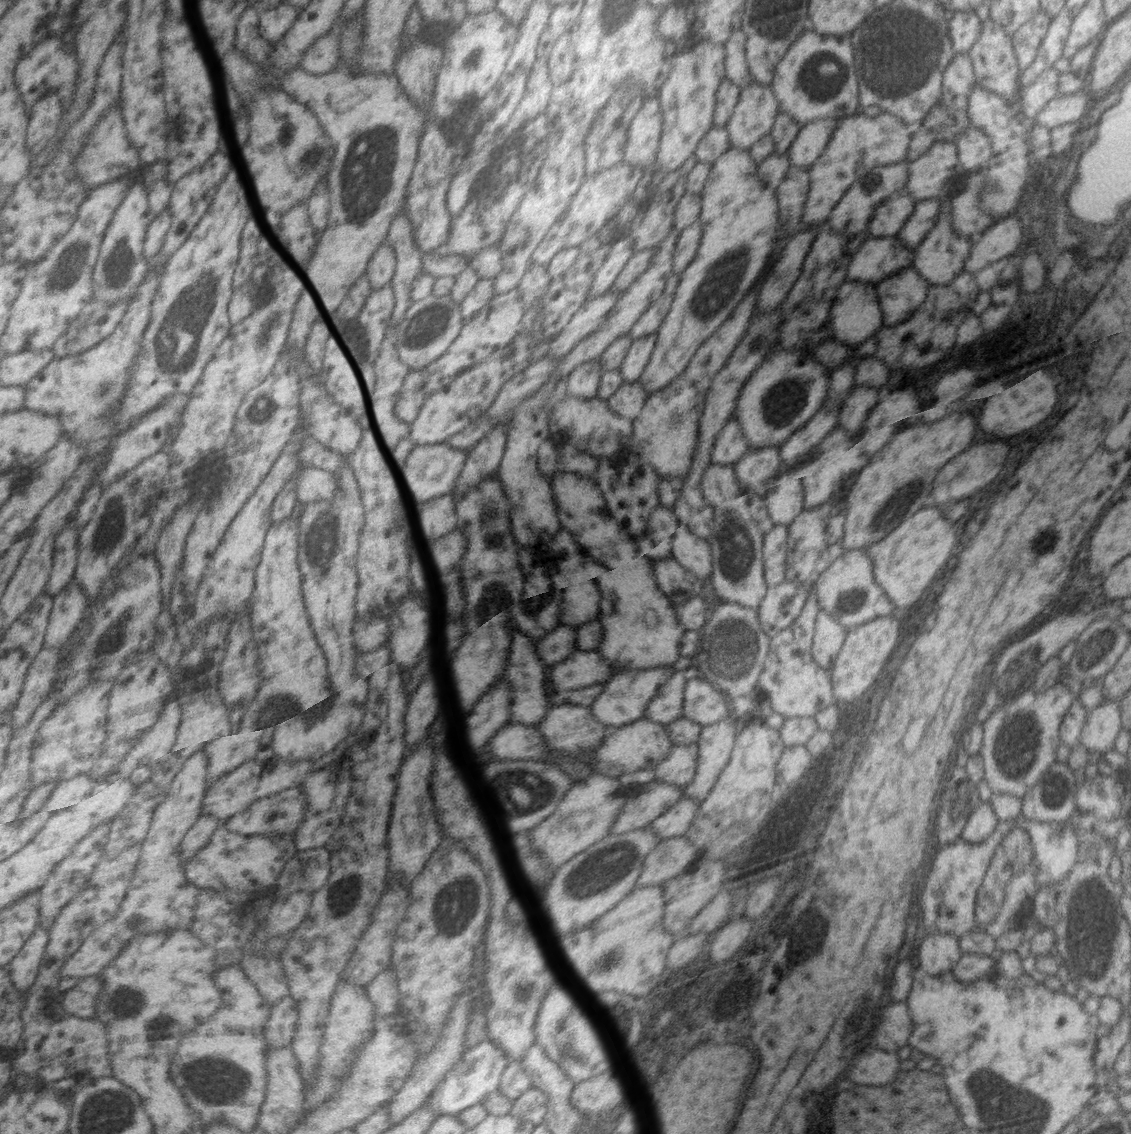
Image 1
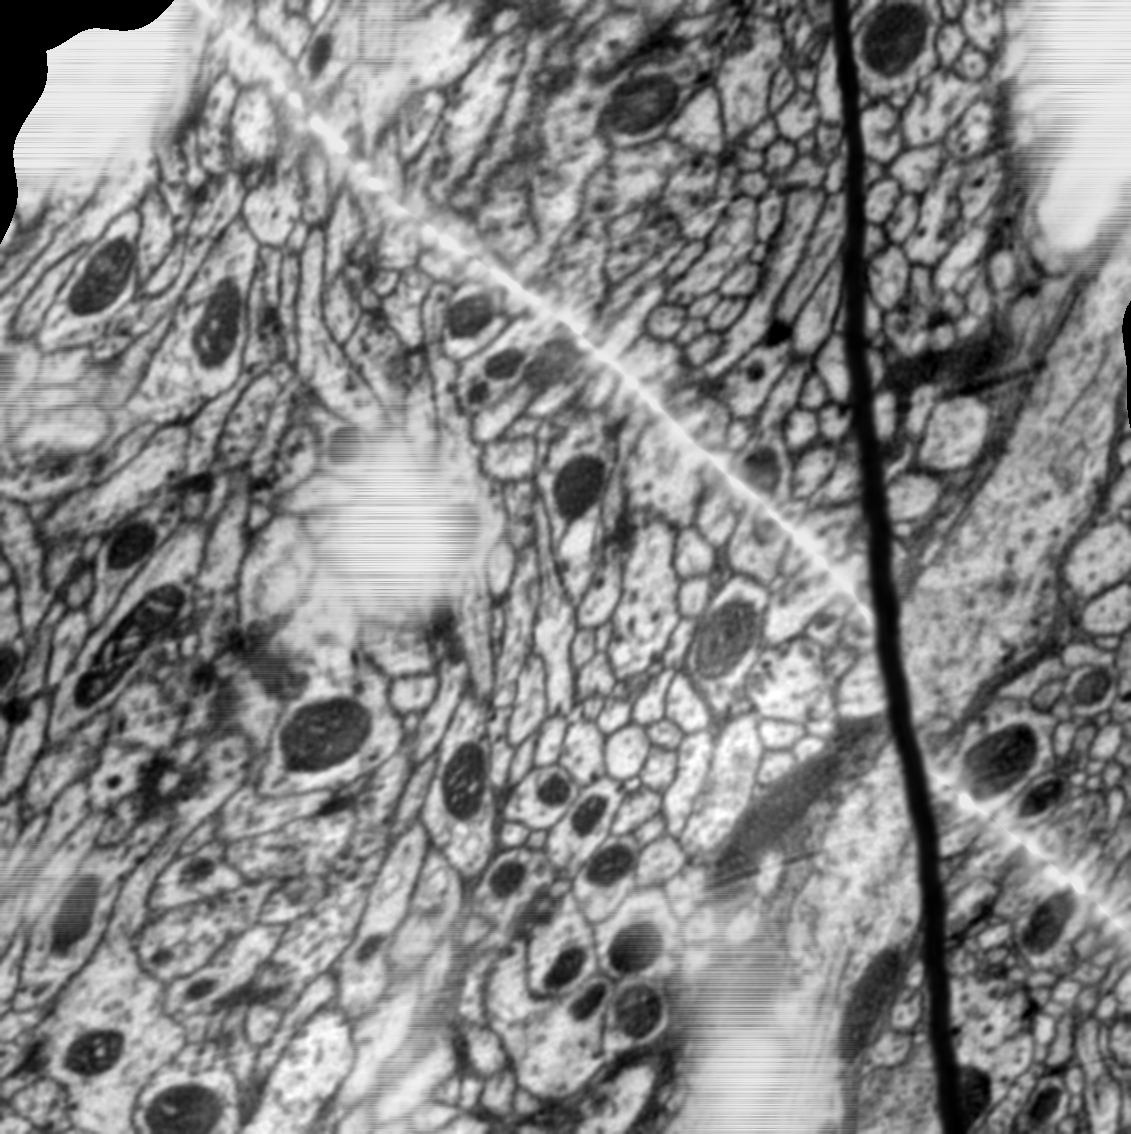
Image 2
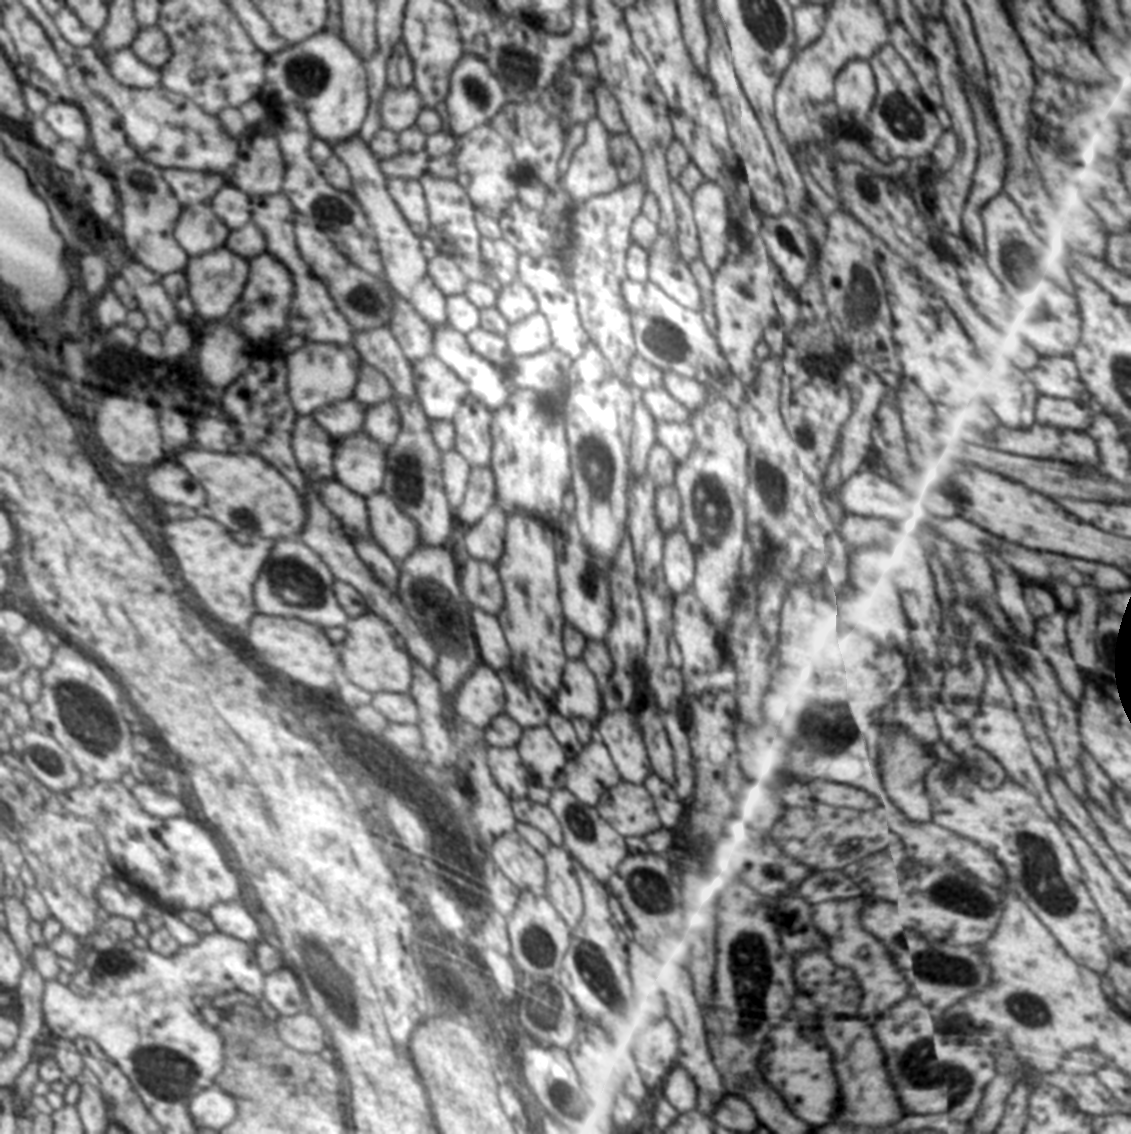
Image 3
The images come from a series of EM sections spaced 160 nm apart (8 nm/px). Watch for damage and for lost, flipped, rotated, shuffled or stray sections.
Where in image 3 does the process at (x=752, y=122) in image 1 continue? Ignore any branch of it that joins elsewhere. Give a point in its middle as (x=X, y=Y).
(x=400, y=109)

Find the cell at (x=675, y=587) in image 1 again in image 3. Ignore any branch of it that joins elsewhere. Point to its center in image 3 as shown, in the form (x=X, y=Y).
(x=485, y=541)

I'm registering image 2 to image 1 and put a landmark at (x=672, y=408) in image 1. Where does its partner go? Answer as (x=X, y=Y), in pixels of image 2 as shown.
(x=767, y=356)

